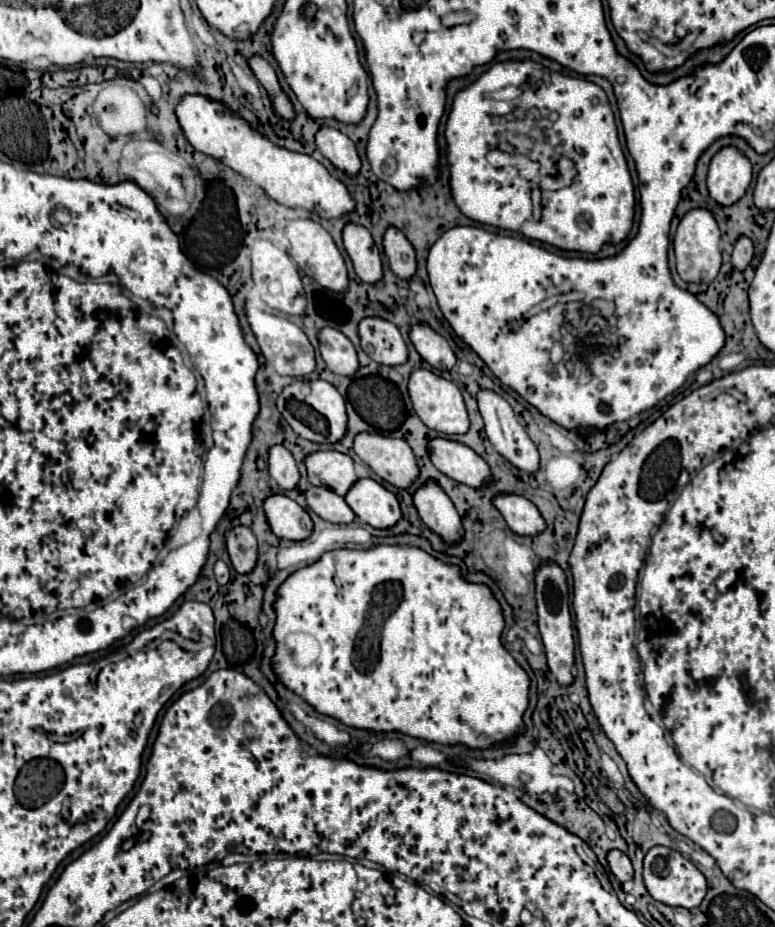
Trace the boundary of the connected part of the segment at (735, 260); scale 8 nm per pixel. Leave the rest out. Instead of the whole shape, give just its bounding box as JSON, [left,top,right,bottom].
[731,235,753,271]

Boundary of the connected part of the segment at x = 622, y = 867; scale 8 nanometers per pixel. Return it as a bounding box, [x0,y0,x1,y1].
[607,849,633,881]

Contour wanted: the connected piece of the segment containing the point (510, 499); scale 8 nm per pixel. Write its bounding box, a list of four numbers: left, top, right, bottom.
[493,493,545,535]

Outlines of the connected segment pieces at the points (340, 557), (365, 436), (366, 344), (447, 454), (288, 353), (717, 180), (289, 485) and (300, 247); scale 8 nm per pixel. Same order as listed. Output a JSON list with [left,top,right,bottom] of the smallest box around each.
[[273,545,531,749],[353,431,419,489],[359,317,407,365],[429,437,489,487],[245,309,315,377],[707,147,751,205],[269,445,299,491],[285,219,349,291]]

